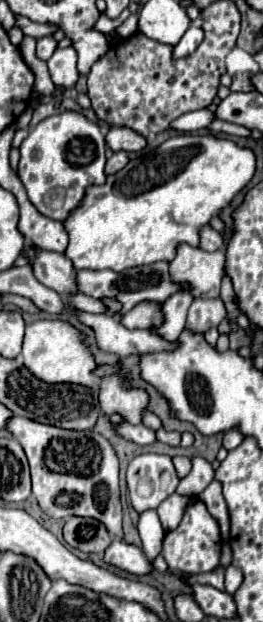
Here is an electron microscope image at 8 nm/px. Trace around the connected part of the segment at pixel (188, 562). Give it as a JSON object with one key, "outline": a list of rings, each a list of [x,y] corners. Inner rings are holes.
{"outline":[[[194,498],[180,522],[178,528],[166,532],[164,536],[164,546],[162,546],[162,556],[168,562],[170,570],[174,572],[190,572],[190,574],[202,574],[210,572],[220,564],[221,555],[221,534],[218,522],[210,516],[206,510],[206,504],[198,498]]]}

